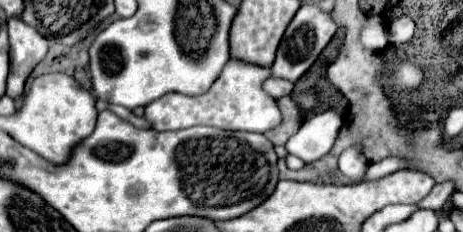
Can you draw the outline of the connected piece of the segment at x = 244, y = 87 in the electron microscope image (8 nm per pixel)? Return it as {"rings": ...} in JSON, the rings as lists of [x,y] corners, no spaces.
{"rings":[[[230,60],[220,78],[212,84],[206,94],[186,96],[178,92],[170,92],[150,106],[146,106],[144,118],[158,132],[164,130],[182,130],[190,126],[214,126],[220,130],[246,130],[246,132],[266,132],[280,124],[282,116],[276,106],[276,100],[270,98],[262,90],[262,82],[270,76],[270,68],[260,68],[254,64],[246,64],[240,60]]]}

